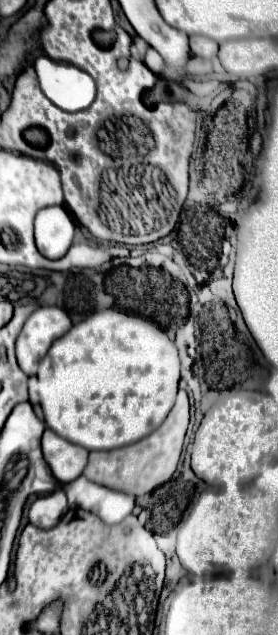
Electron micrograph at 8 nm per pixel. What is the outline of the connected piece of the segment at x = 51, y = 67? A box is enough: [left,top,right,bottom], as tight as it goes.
[33,56,97,112]

